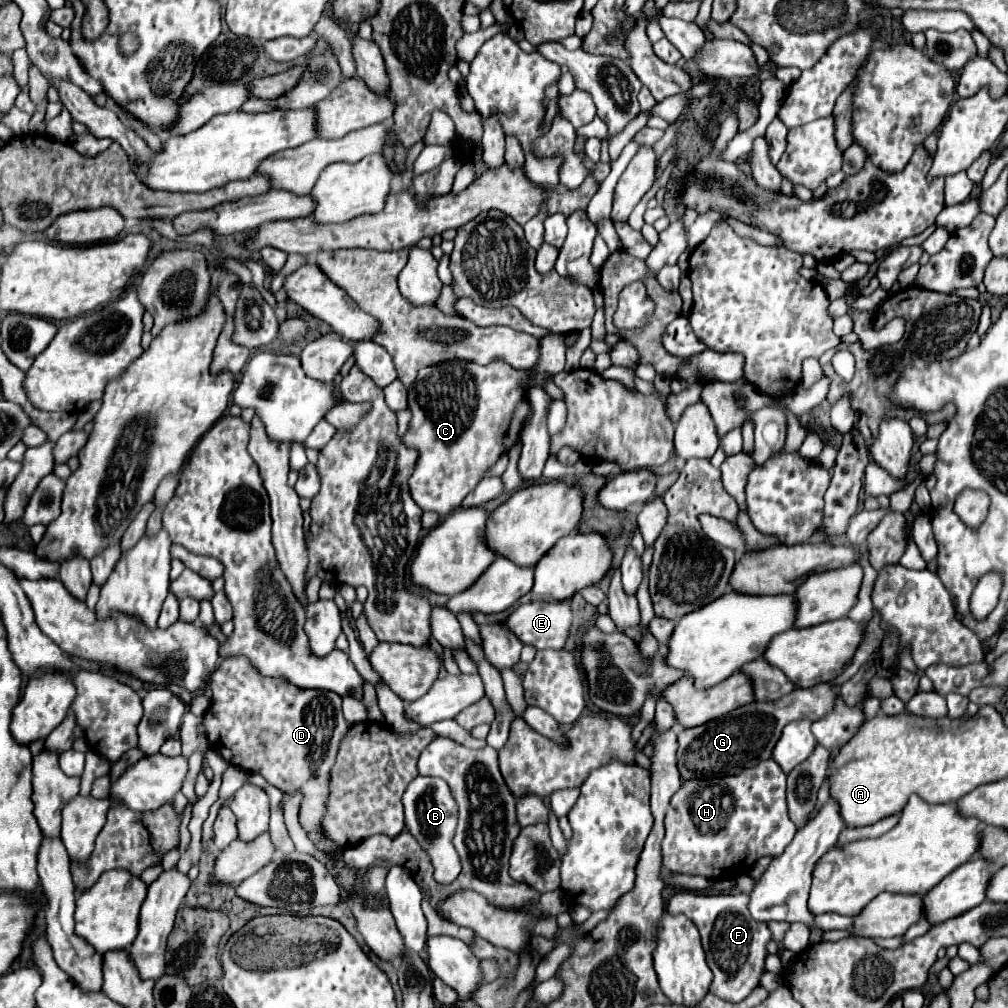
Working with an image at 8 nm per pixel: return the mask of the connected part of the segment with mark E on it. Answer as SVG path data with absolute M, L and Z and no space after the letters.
M560 601L560 603L526 603L520 605L506 621L504 625L508 627L508 631L512 631L524 645L532 645L534 649L562 649L566 643L566 637L570 633L570 625L572 625L572 611L570 611L570 603L568 601Z

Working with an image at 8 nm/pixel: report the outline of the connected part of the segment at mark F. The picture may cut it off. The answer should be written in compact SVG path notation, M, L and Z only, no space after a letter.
M678 891L670 897L668 911L674 915L686 915L698 927L706 963L714 973L710 993L730 1003L746 999L746 995L750 995L760 983L760 975L764 973L766 943L770 941L766 923L754 921L748 913L748 895L702 895L694 891Z

